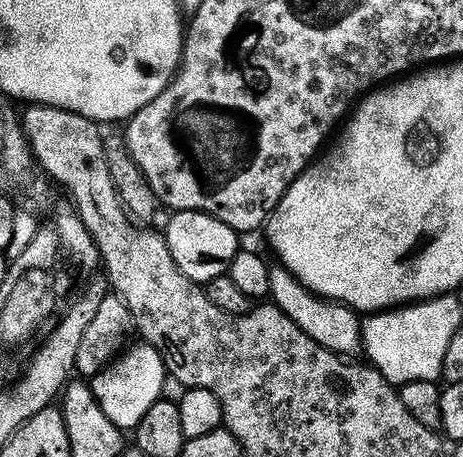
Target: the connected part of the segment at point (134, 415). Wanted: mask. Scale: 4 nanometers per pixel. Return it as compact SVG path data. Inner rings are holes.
M145 342L136 344L116 356L89 381L89 386L104 414L111 418L114 425L123 430L133 429L150 406L161 399L164 378L167 379L168 376L159 352Z

